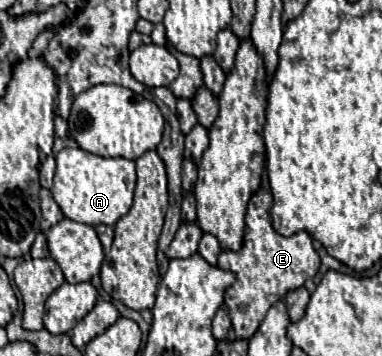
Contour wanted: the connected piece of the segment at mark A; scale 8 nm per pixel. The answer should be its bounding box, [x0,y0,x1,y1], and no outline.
[51,147,135,225]

